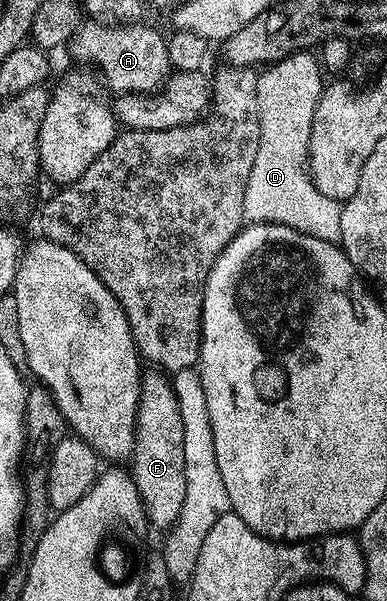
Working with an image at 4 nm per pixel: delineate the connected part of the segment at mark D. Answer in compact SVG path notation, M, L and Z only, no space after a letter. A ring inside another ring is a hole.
M309 52L290 54L258 73L259 152L255 152L255 164L251 164L251 176L243 192L243 212L246 223L283 224L337 244L341 241L342 203L319 192L309 174L311 124L321 99L321 74L322 63Z

